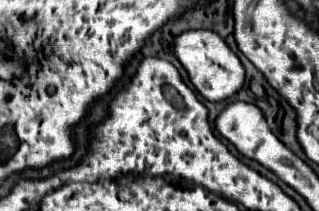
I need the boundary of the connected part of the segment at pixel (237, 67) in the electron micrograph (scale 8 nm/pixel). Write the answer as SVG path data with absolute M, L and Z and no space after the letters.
M185 31L175 39L175 55L187 69L191 83L207 101L225 101L233 97L245 83L245 69L239 57L213 31Z

